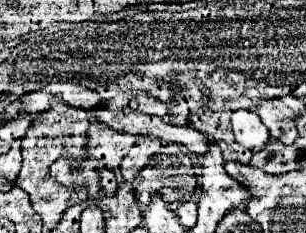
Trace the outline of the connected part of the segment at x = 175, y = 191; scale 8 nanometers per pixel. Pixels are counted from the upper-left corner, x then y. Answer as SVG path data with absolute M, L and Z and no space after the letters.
M166 145L164 155L150 159L148 167L134 179L134 189L138 193L160 195L166 203L188 199L194 195L196 187L194 163L180 145Z

